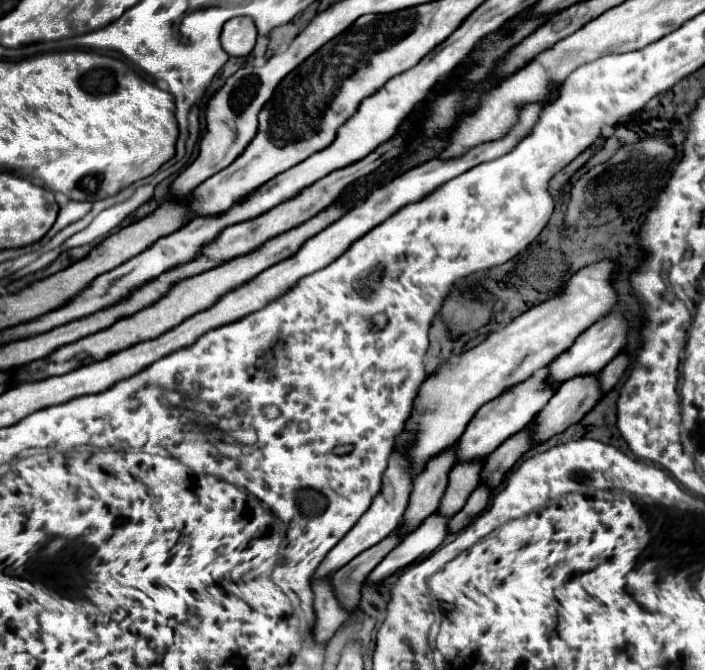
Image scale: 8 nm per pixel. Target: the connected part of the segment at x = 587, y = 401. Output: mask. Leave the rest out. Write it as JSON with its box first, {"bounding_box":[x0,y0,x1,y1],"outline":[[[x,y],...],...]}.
{"bounding_box":[537,376,601,444],"outline":[[[581,376],[563,382],[553,398],[537,412],[537,444],[547,442],[551,436],[563,432],[567,426],[577,424],[601,398],[597,376]]]}

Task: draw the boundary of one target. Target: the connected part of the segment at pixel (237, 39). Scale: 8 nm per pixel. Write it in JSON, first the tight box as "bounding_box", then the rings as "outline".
{"bounding_box":[221,18,257,56],"outline":[[[231,18],[221,32],[221,46],[229,56],[251,54],[257,40],[257,28],[251,18]]]}

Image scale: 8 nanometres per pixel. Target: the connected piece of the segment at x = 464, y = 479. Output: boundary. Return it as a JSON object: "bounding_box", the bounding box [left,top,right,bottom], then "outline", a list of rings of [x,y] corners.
{"bounding_box":[437,462,481,518],"outline":[[[459,462],[453,466],[449,472],[449,486],[441,498],[441,506],[437,512],[445,514],[445,518],[455,516],[467,502],[469,494],[479,486],[479,472],[481,472],[481,462]]]}

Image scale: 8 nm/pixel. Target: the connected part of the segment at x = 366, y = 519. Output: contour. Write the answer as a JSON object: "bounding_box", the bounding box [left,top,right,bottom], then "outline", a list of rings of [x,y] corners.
{"bounding_box":[313,454,411,578],"outline":[[[391,454],[389,458],[389,466],[383,474],[383,486],[381,492],[375,496],[373,504],[369,506],[369,510],[359,518],[359,522],[345,534],[345,538],[341,538],[341,542],[329,550],[325,562],[321,562],[321,566],[315,570],[313,578],[321,578],[321,574],[335,574],[335,570],[339,570],[341,566],[345,566],[347,562],[351,562],[357,554],[365,552],[367,548],[375,546],[377,542],[381,542],[383,538],[387,538],[389,534],[393,534],[393,530],[399,526],[401,516],[407,508],[407,500],[409,500],[409,492],[411,492],[411,474],[407,468],[407,462],[401,454]]]}

